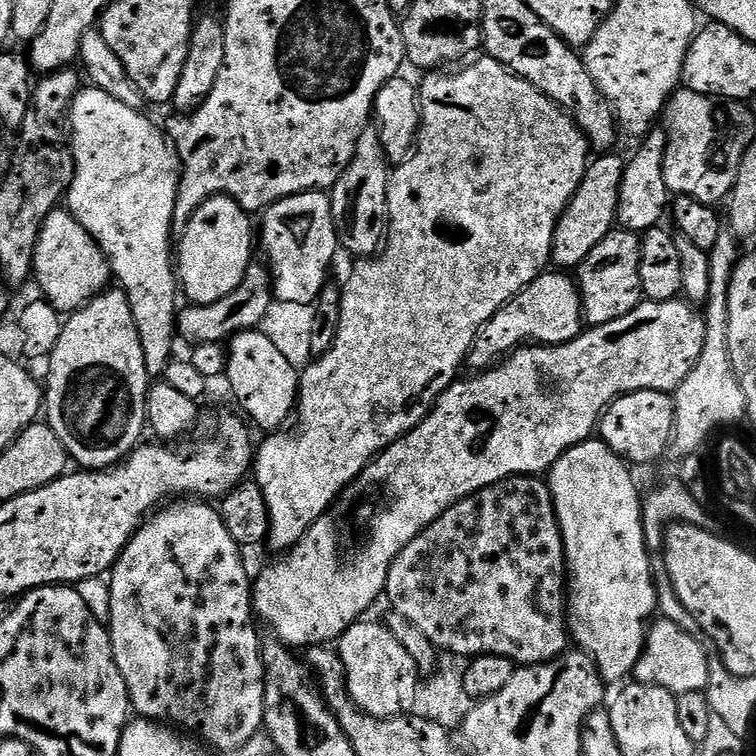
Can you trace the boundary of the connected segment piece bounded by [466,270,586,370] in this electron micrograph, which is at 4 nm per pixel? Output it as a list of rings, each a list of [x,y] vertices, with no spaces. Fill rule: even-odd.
[[[545,270],[538,278],[534,278],[534,282],[530,282],[530,286],[526,286],[518,295],[510,298],[510,302],[506,302],[506,306],[502,306],[498,314],[494,314],[494,318],[486,322],[486,326],[482,326],[474,346],[468,352],[467,367],[472,367],[472,370],[487,370],[501,359],[502,354],[511,353],[529,342],[536,346],[559,346],[569,344],[585,331],[584,299],[580,297],[580,286],[573,277],[571,280],[568,276],[571,275],[564,270]]]

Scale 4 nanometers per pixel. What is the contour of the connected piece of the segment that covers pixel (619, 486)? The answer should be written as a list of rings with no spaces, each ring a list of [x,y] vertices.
[[[593,438],[566,450],[546,476],[564,539],[568,630],[571,639],[580,643],[577,645],[591,656],[596,669],[608,682],[623,681],[635,673],[638,658],[644,652],[644,638],[653,619],[652,611],[655,613],[658,608],[652,574],[653,557],[644,540],[642,492],[636,489],[636,480],[628,471],[629,465],[615,456],[603,440]]]

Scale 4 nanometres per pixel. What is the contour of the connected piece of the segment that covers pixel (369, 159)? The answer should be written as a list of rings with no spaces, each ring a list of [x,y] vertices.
[[[375,127],[365,128],[356,143],[356,153],[350,166],[331,189],[332,220],[336,224],[339,243],[356,258],[371,258],[383,249],[388,238],[390,210],[388,209],[388,181],[390,165],[386,150],[380,144]]]

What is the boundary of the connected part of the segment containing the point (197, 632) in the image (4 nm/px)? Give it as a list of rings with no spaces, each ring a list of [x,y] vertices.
[[[180,498],[151,513],[145,519],[112,567],[110,573],[112,585],[108,588],[106,624],[108,634],[112,637],[114,662],[118,666],[118,670],[122,670],[122,678],[126,678],[131,711],[137,717],[145,720],[155,720],[168,726],[175,726],[177,729],[199,738],[209,749],[217,748],[224,754],[231,754],[234,750],[241,748],[250,738],[254,738],[264,727],[264,658],[262,639],[260,640],[259,634],[256,633],[255,626],[248,624],[254,620],[253,581],[250,579],[250,572],[248,576],[248,568],[244,565],[243,558],[240,557],[241,545],[236,544],[234,538],[230,538],[230,530],[226,530],[219,511],[213,505],[211,508],[208,504],[211,503],[200,498]]]

